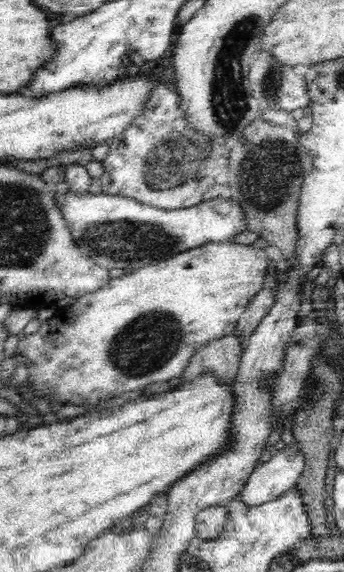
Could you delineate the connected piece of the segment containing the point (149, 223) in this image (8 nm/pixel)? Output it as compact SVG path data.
M70 189L63 195L57 195L54 205L61 214L74 244L85 255L93 258L96 265L109 269L116 267L123 270L127 266L130 266L131 269L138 269L153 265L163 258L195 249L200 245L225 242L245 229L240 205L231 201L228 195L214 198L213 201L199 202L187 209L163 210L153 209L121 194L107 193L103 190L99 193L91 193L89 190L73 191Z

